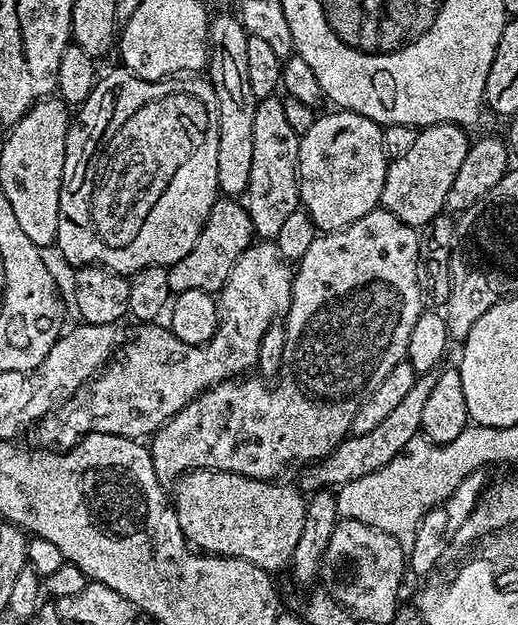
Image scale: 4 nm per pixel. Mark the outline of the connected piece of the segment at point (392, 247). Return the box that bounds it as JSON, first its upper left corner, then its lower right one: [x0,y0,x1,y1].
[150,207,422,487]

